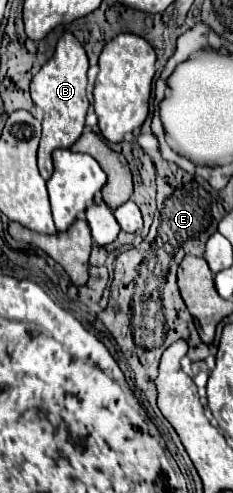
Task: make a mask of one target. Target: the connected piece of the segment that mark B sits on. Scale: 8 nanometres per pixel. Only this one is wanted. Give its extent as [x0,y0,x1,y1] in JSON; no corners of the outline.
[30,32,90,180]

